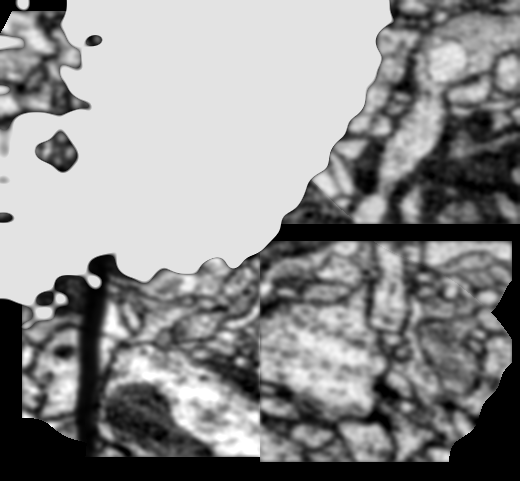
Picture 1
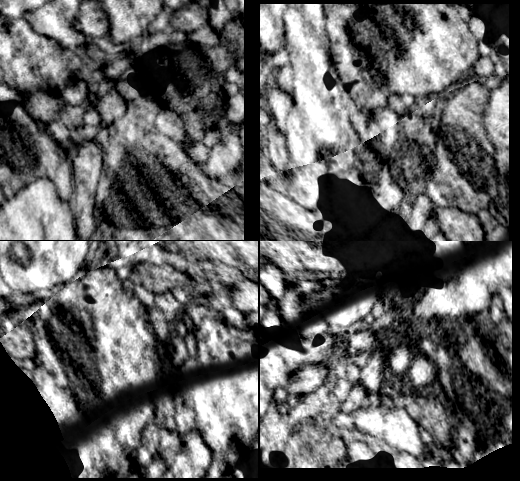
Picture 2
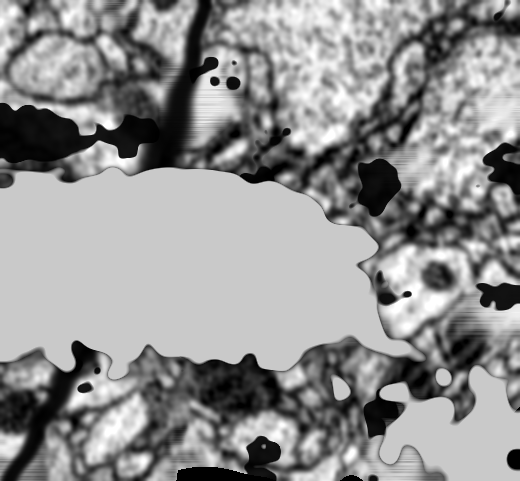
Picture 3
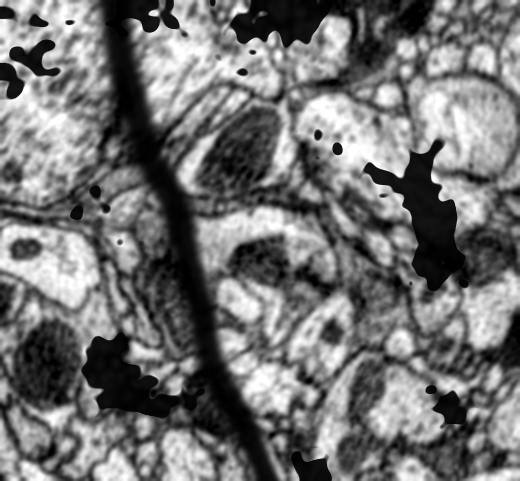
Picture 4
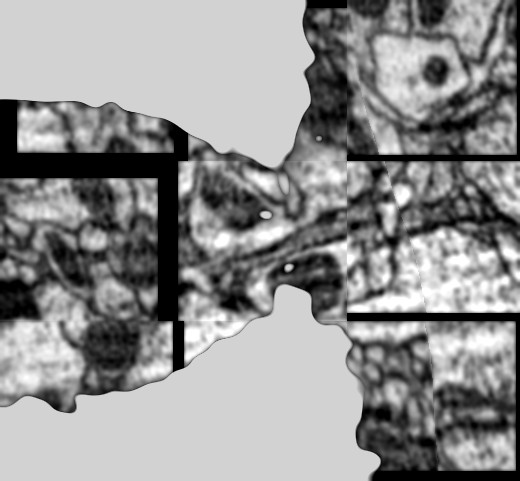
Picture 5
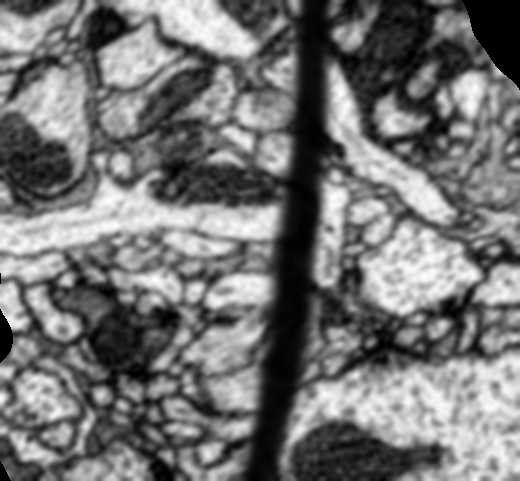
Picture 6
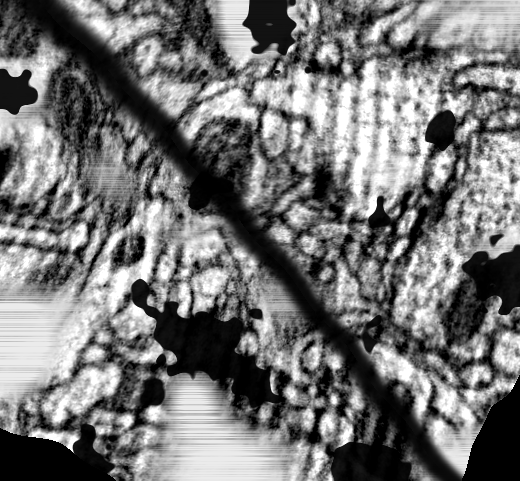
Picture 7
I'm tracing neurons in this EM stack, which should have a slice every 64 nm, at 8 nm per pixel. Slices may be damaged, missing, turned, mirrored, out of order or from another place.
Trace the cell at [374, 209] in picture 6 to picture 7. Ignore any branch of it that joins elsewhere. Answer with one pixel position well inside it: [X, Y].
[273, 129]

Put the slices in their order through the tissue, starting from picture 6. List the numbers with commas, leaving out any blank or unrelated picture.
6, 1, 2, 7, 4, 5, 3

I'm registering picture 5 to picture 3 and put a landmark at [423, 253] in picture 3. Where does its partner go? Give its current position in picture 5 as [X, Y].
[439, 103]

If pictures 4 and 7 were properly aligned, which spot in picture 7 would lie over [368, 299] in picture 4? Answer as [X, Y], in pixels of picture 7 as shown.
[120, 208]

